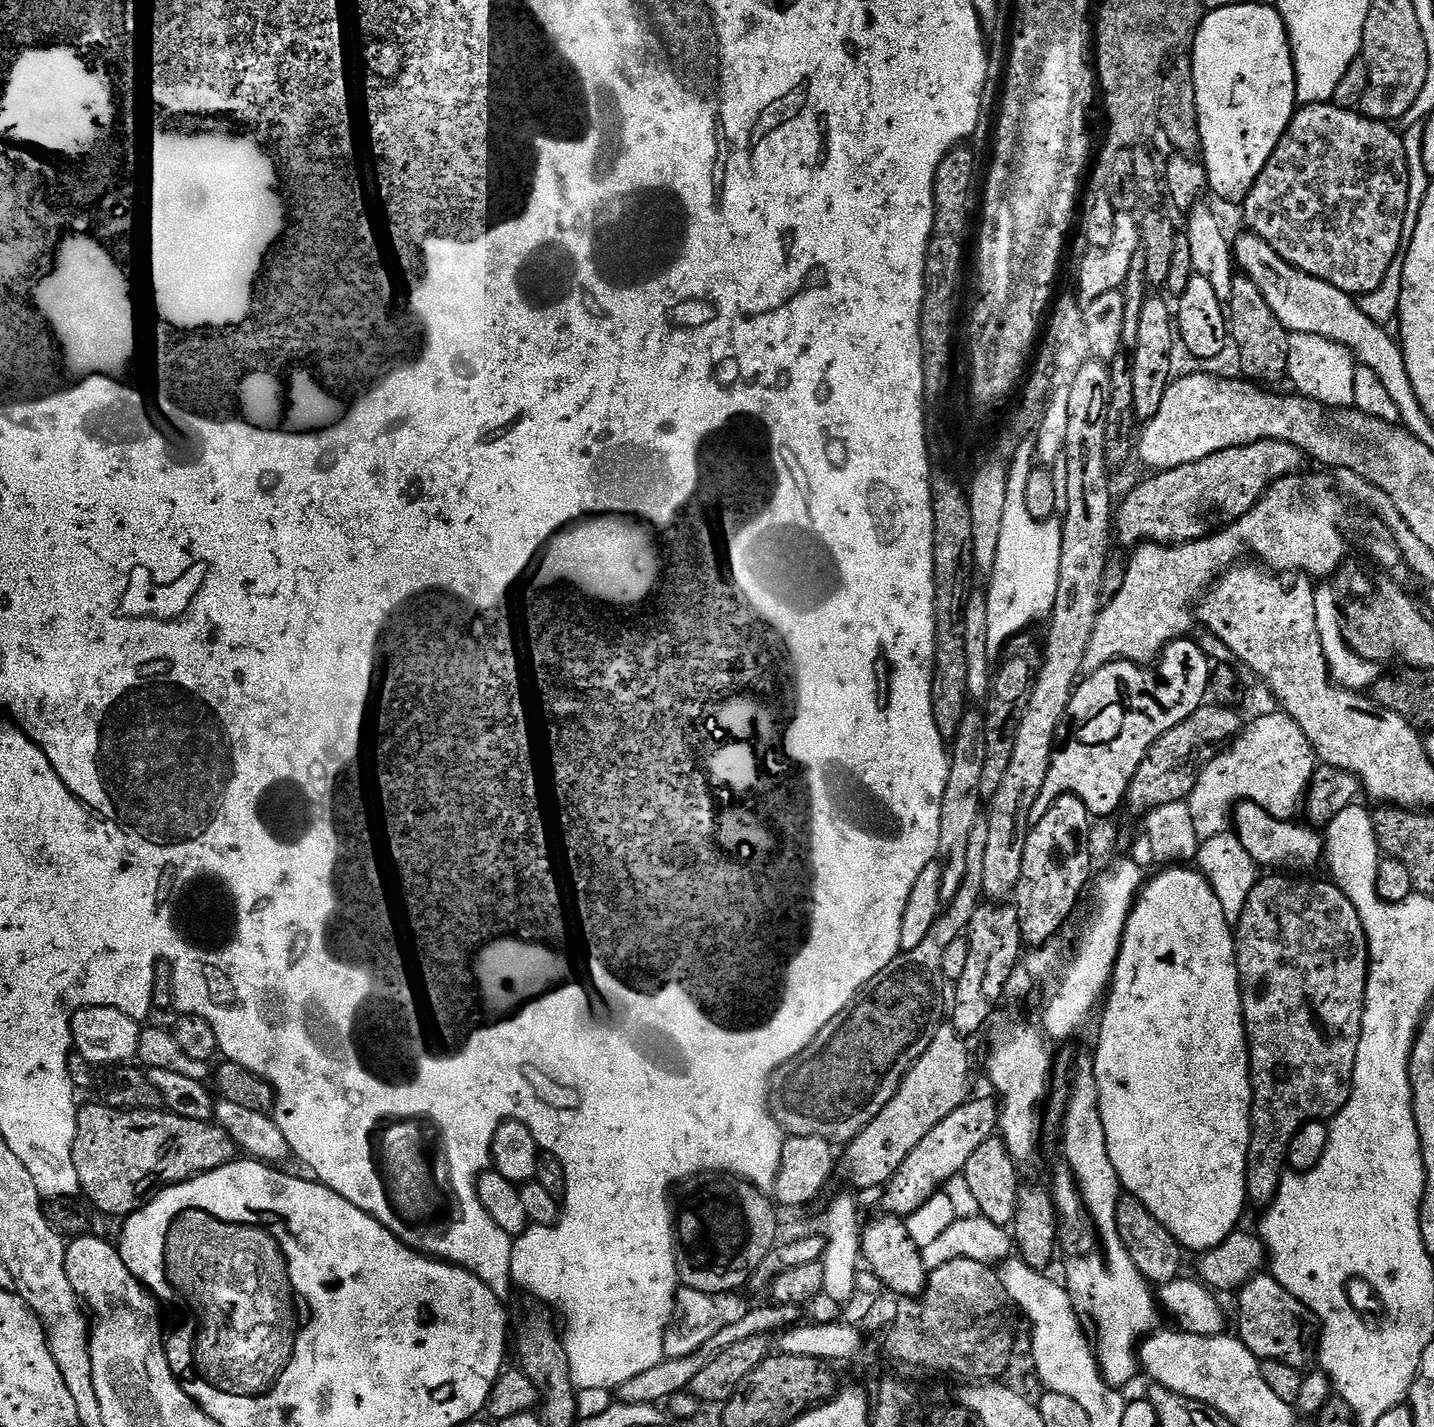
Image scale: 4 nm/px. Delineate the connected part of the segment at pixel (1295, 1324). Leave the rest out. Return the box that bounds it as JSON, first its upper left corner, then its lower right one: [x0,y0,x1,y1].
[1238,1274,1320,1370]

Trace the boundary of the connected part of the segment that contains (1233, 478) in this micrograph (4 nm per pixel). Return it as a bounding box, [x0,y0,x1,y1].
[1114,440,1306,546]

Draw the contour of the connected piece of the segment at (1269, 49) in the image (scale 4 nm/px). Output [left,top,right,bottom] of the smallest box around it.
[1192,2,1298,202]

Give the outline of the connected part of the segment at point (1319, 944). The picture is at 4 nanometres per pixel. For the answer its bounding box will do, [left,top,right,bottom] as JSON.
[1234,874,1368,1210]

